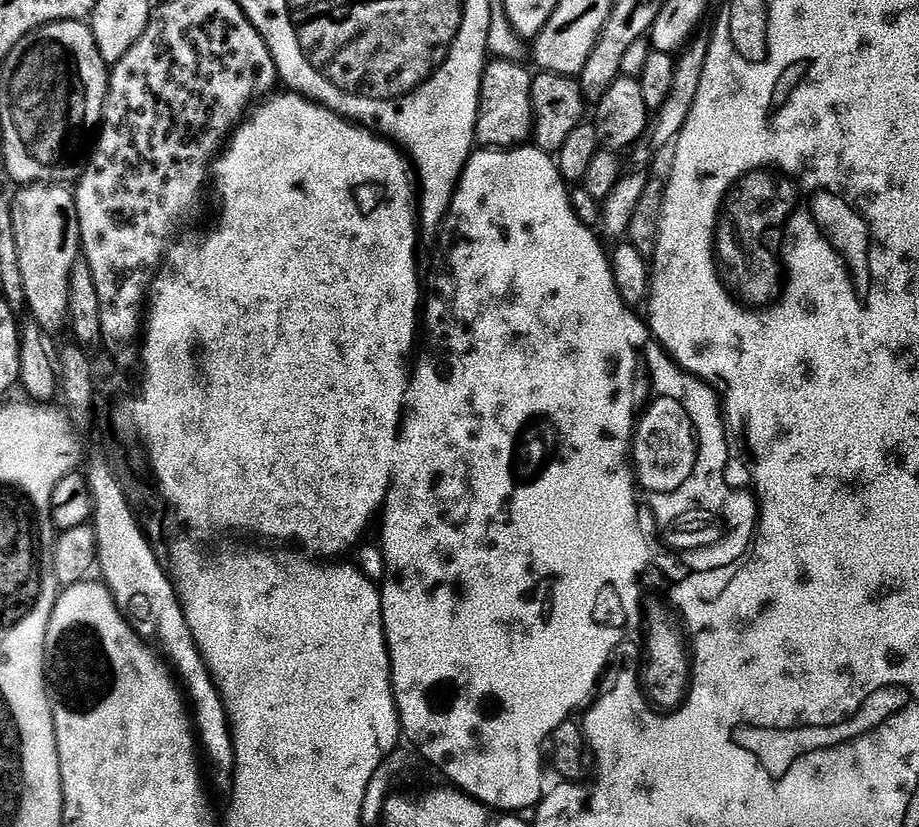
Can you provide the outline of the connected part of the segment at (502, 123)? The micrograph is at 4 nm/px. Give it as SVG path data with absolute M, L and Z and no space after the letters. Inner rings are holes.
M493 59L480 75L480 105L476 123L476 144L484 150L503 150L523 145L532 129L533 73L514 60Z

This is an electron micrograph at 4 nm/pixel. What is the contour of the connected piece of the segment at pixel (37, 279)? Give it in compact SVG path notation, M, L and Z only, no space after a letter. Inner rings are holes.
M54 182L25 185L15 193L11 207L20 271L22 271L25 305L32 312L31 319L41 326L65 323L68 315L69 271L80 256L80 227L78 226L76 199L73 191L64 186Z

